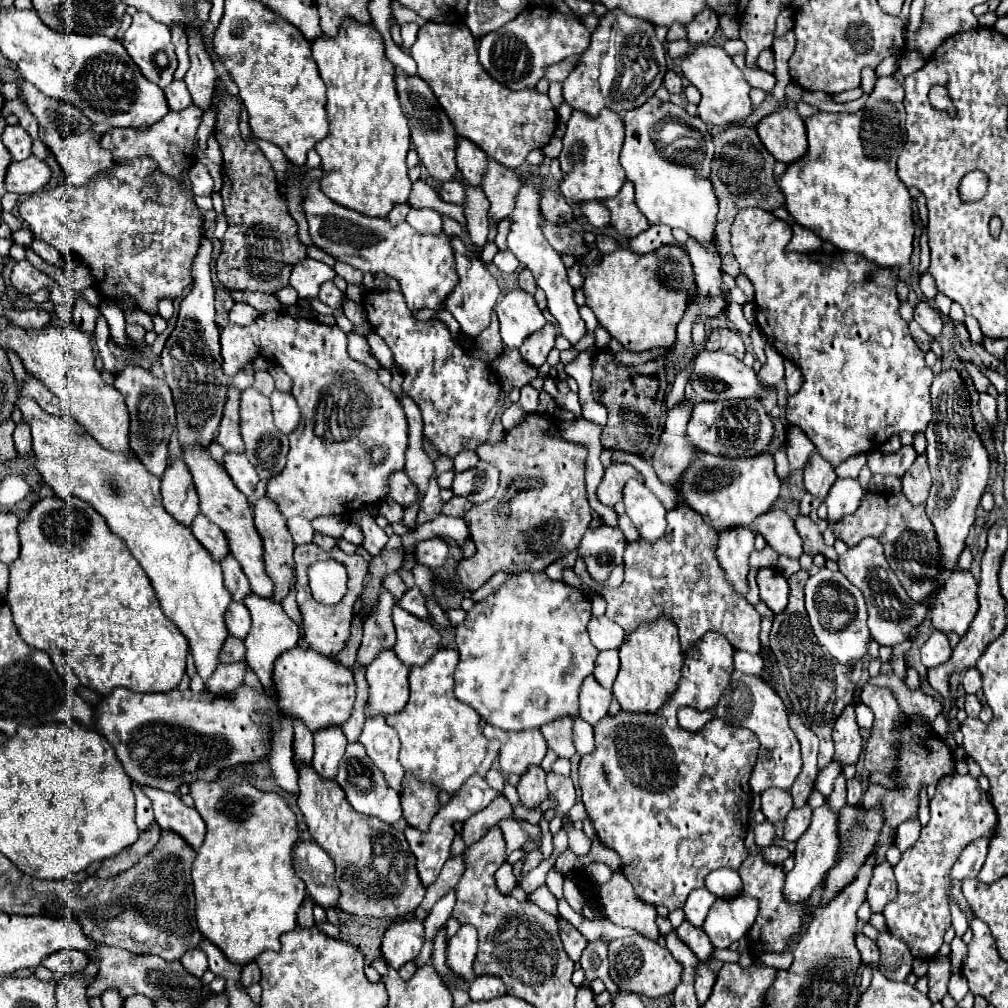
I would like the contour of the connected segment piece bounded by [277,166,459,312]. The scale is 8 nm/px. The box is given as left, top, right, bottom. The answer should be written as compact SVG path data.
M289 166L283 180L277 178L277 184L289 184L297 180L299 182L299 196L303 198L303 212L309 224L309 234L313 238L313 244L319 246L323 252L331 254L335 260L351 264L353 268L369 274L387 274L395 278L401 286L401 292L405 296L407 308L411 312L429 308L435 310L443 306L447 296L453 292L455 284L459 282L457 270L455 270L455 256L453 248L449 246L451 238L447 234L421 234L415 232L407 222L405 224L391 224L387 218L369 218L365 214L359 214L355 210L347 210L333 200L329 200L319 190L319 180L311 180L311 184L305 184L305 170Z

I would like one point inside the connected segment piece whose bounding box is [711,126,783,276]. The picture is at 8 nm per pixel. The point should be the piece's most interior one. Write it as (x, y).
(742, 170)

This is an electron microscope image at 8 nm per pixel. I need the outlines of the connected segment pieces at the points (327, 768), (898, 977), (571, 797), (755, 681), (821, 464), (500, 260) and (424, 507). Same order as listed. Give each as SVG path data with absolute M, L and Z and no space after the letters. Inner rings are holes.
M339 726L319 730L315 734L315 754L313 754L315 772L321 778L335 778L345 748L347 748L347 740Z
M879 932L877 936L877 946L879 946L879 972L883 972L883 976L887 976L889 980L895 980L895 982L901 982L909 976L911 972L911 964L913 964L913 956L909 952L909 946L891 936L889 932Z
M549 772L547 774L547 788L549 792L555 796L557 800L557 812L561 816L565 816L571 806L575 804L575 788L573 788L573 782L569 776L561 776L561 774L555 774L555 772Z
M733 672L729 686L725 688L723 696L717 704L717 716L723 718L727 724L745 726L757 734L761 748L759 748L759 762L753 766L751 772L751 790L761 792L765 788L791 788L793 780L801 770L801 754L799 742L789 728L787 722L787 708L779 694L767 686L761 676L747 676L743 672Z
M813 452L809 462L803 468L805 490L809 494L813 494L815 498L825 500L825 496L827 496L827 492L835 480L837 480L837 474L835 474L833 466L827 460L823 460L819 456L819 452Z
M505 250L505 252L497 252L497 256L493 258L493 264L499 266L503 272L517 272L519 270L519 260L513 256L511 250Z
M432 476L431 480L429 480L427 494L420 505L417 518L418 525L431 521L441 514L443 501L440 498L440 492L441 488L439 488L439 485L437 484L436 476Z

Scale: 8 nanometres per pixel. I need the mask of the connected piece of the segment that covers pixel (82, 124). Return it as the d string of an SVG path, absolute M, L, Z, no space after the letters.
M31 82L21 84L21 94L27 104L27 108L33 112L33 116L39 122L39 138L49 148L49 152L57 158L65 174L71 178L73 184L89 184L97 172L103 172L111 168L111 152L99 146L101 134L93 132L93 122L79 112L73 104L63 104L63 100L51 100L49 96L43 96Z

